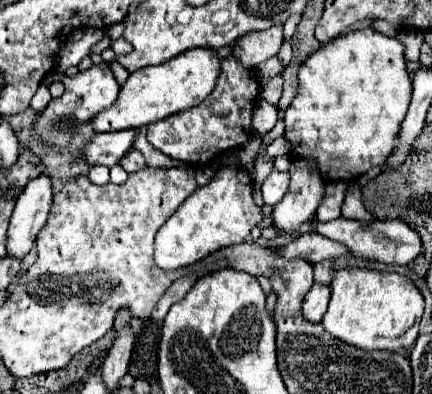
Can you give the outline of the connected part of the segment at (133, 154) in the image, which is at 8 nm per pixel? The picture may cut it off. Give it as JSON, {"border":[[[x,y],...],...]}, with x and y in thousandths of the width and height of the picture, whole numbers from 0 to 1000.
{"border":[[[301,381],[301,391],[292,391],[292,401],[282,401],[278,421],[282,421],[296,442],[306,442],[306,437],[319,437],[324,426],[333,426],[338,416],[333,416],[333,396],[329,396],[319,381]]]}

